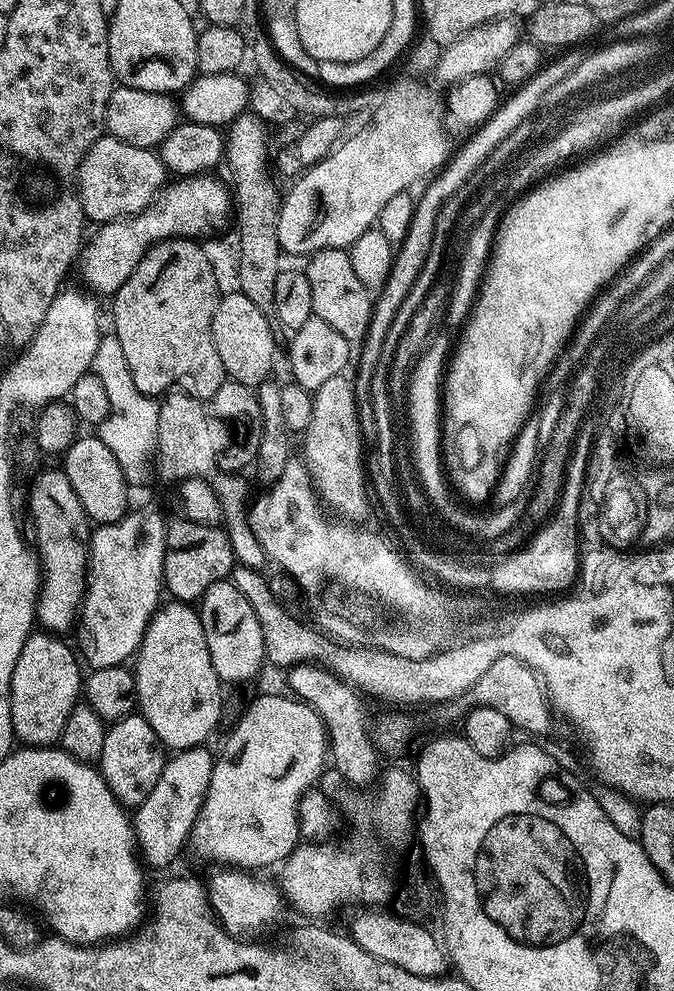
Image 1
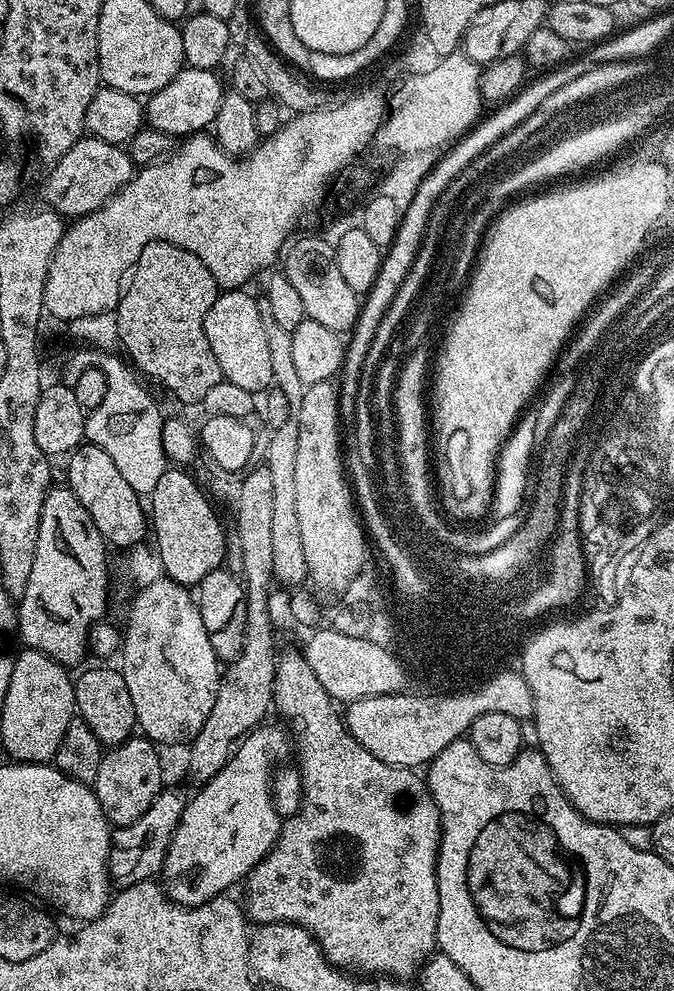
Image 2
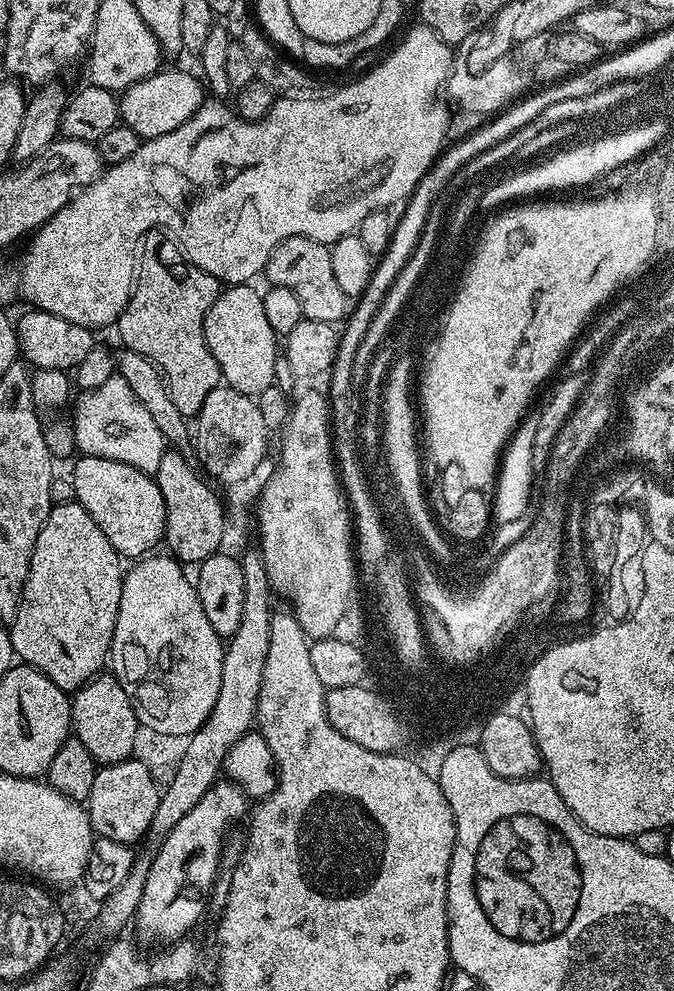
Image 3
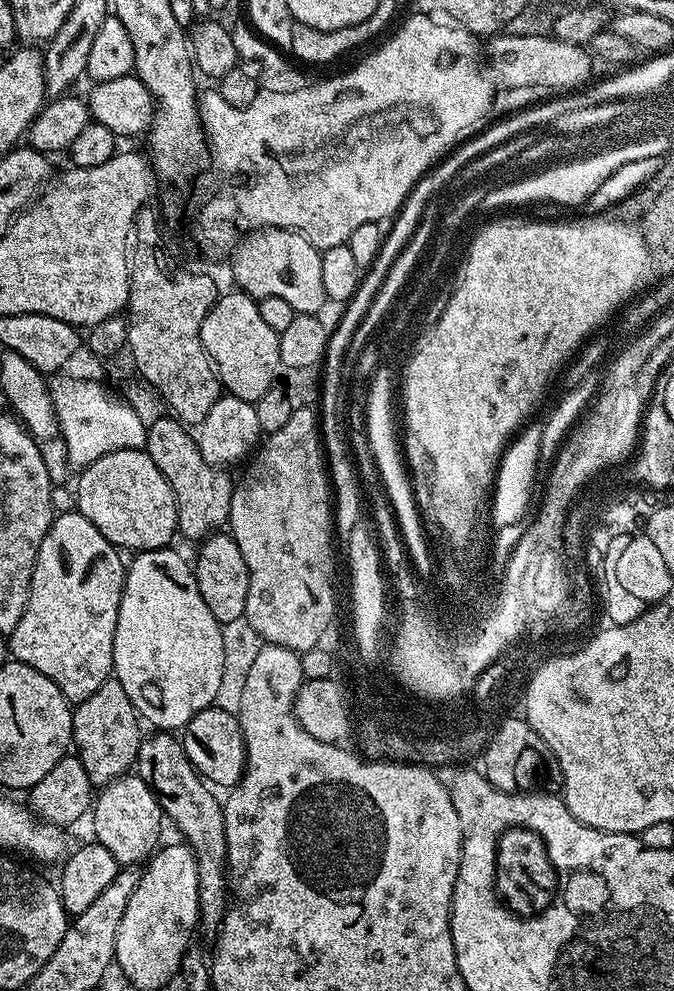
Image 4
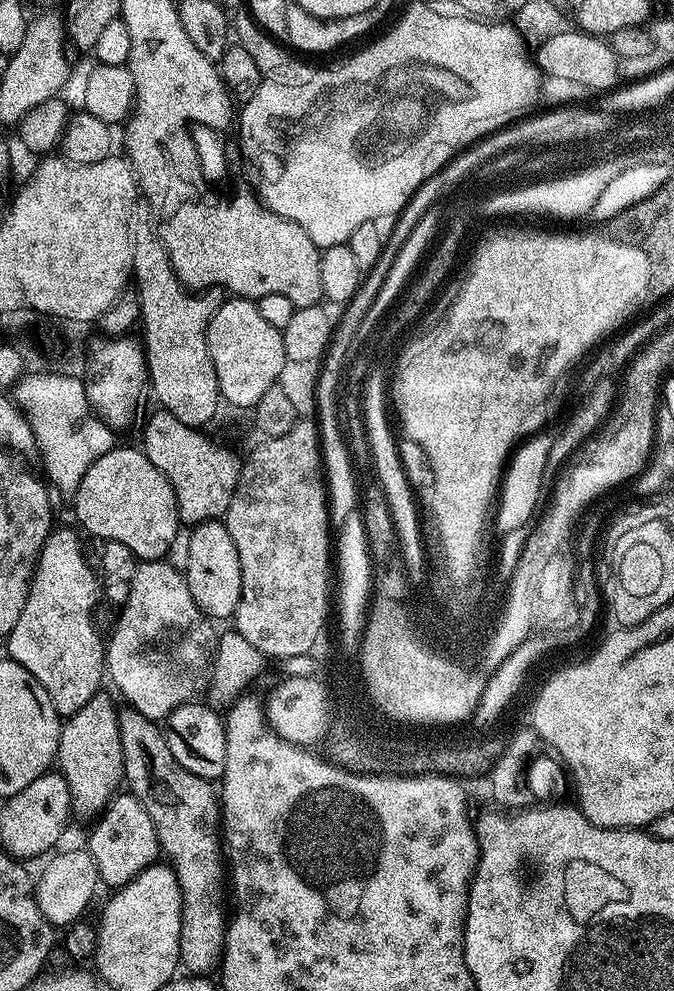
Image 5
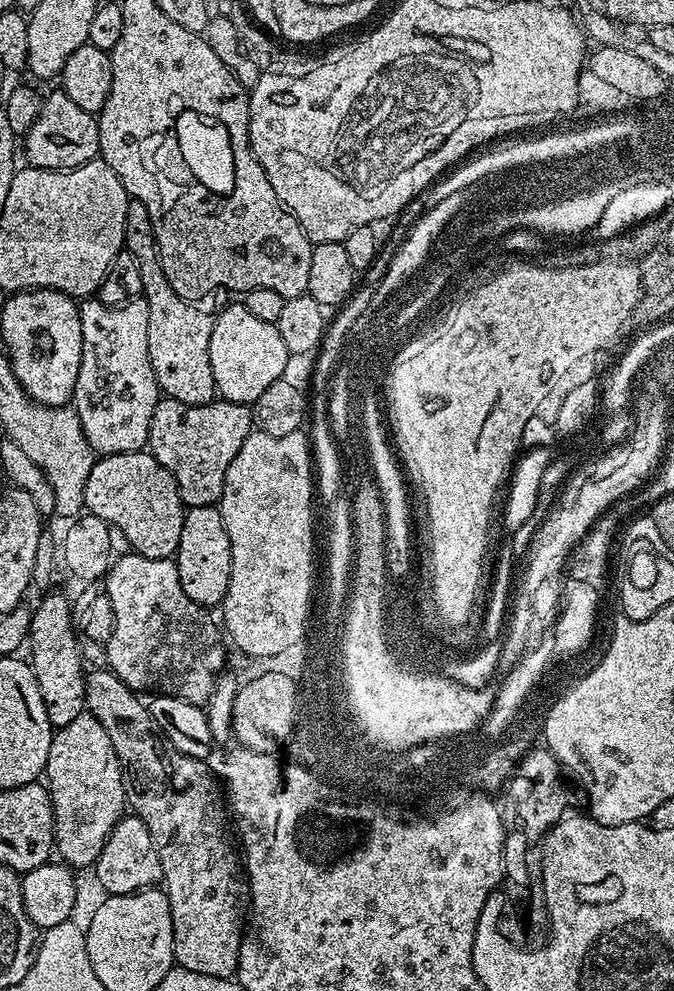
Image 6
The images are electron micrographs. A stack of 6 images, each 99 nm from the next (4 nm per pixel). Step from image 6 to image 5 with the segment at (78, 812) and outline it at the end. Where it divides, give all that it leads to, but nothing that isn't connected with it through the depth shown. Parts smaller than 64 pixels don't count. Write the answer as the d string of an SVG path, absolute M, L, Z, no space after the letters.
M101 690L72 716L60 725L56 764L64 777L69 796L72 799L72 812L80 816L96 818L103 813L117 795L124 780L124 759L122 758L122 738L118 710L112 706L112 700Z

